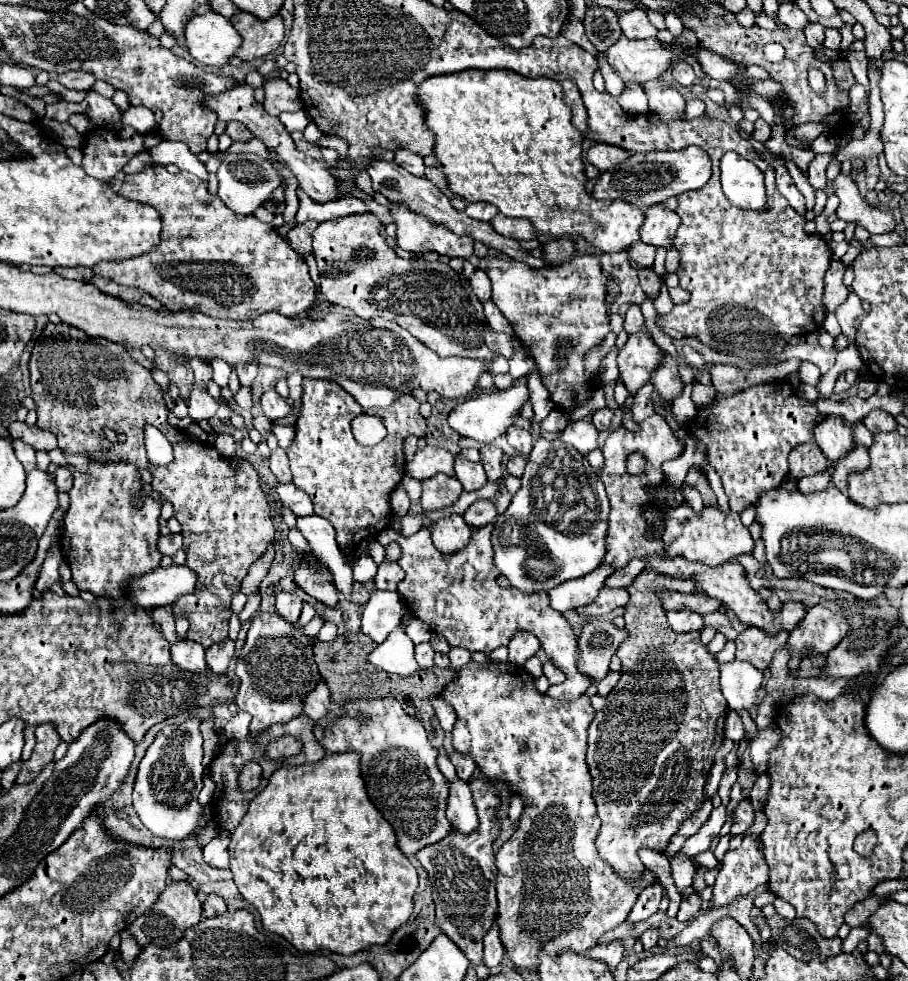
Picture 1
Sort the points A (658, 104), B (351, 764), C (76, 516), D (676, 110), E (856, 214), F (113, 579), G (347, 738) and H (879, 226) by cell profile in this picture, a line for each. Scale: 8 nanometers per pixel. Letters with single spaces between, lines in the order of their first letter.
A D
B
C F
E H
G

